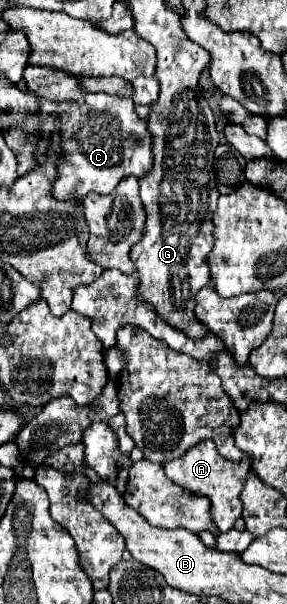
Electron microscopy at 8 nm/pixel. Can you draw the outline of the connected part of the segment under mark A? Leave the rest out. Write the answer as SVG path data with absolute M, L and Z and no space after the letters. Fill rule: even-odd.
M202 440L196 446L192 446L184 456L180 456L172 462L166 462L164 472L174 484L180 484L182 488L186 488L190 492L196 492L196 494L210 498L212 518L218 524L220 532L228 532L234 526L234 522L240 518L240 512L242 512L240 492L242 492L242 486L246 482L246 474L250 472L248 460L230 462L218 454L212 440Z

